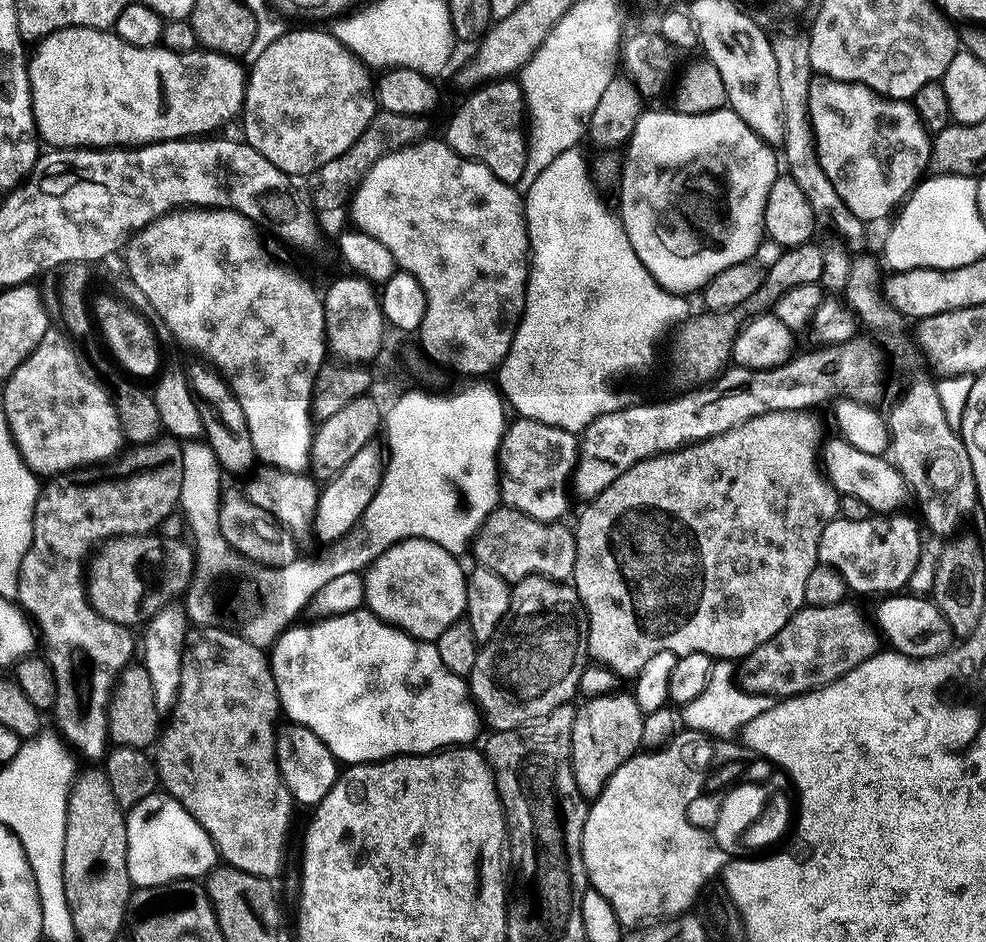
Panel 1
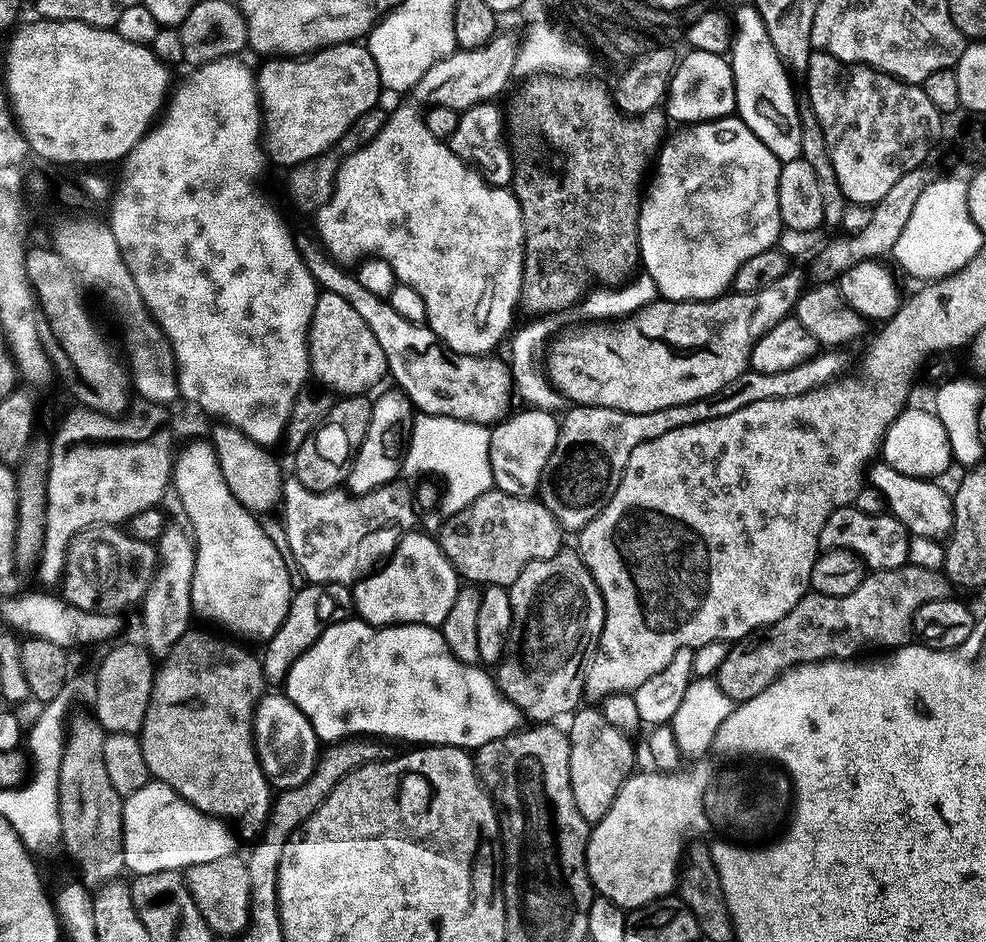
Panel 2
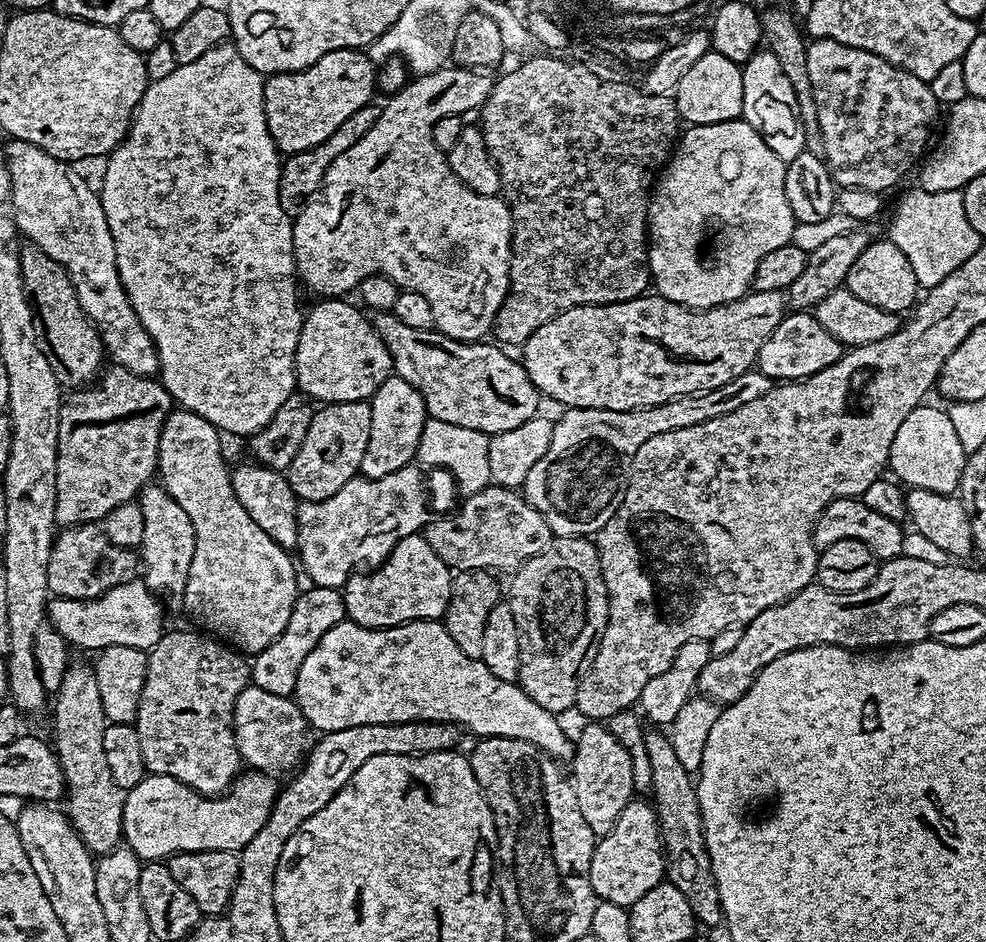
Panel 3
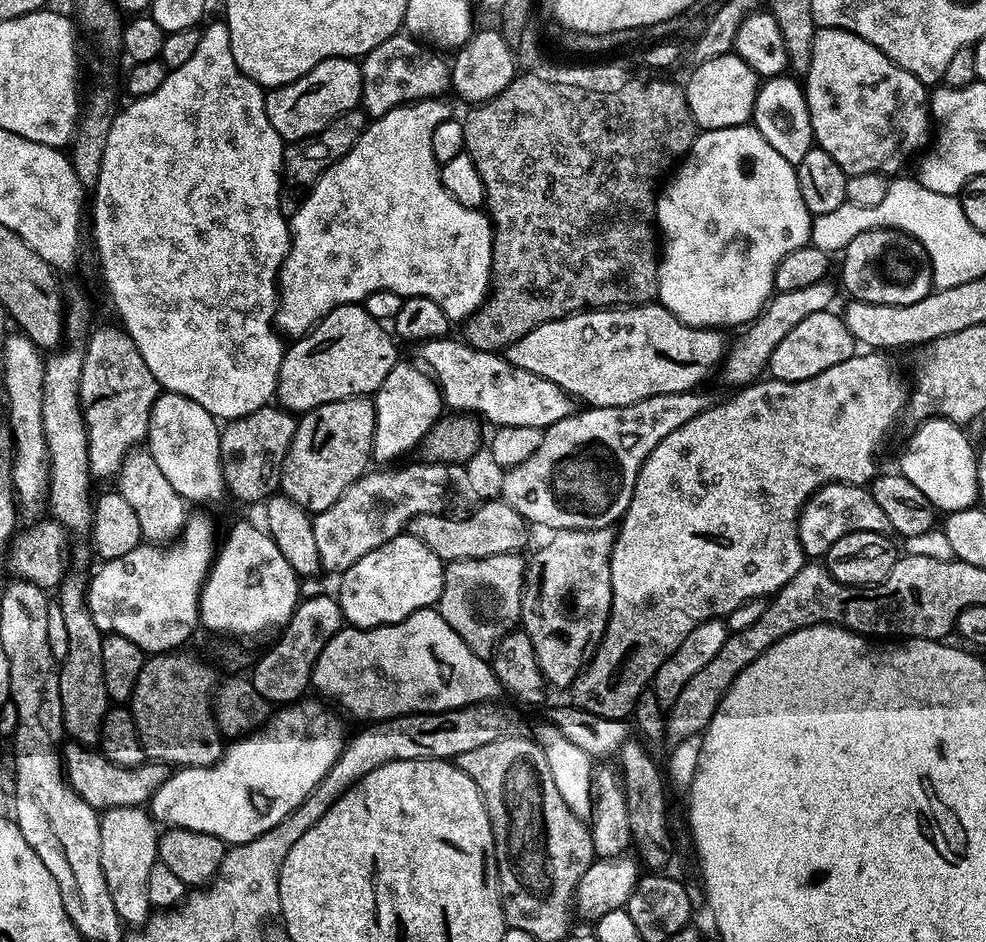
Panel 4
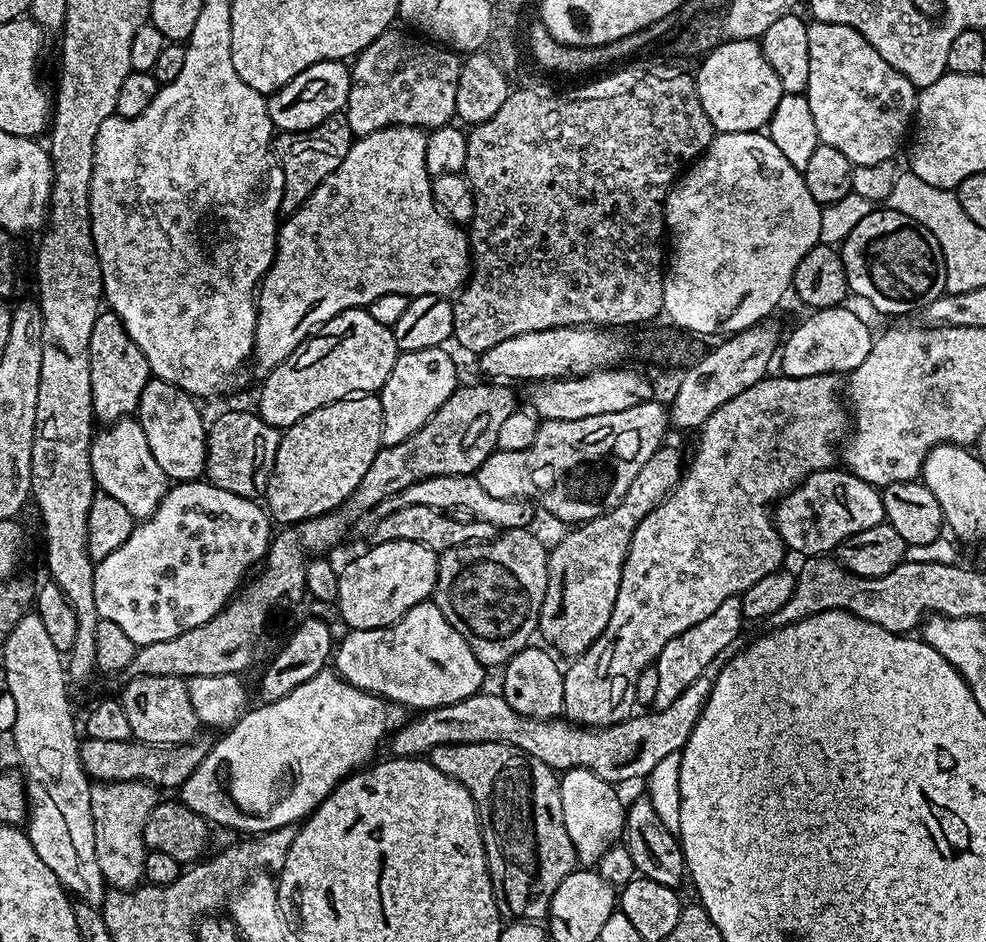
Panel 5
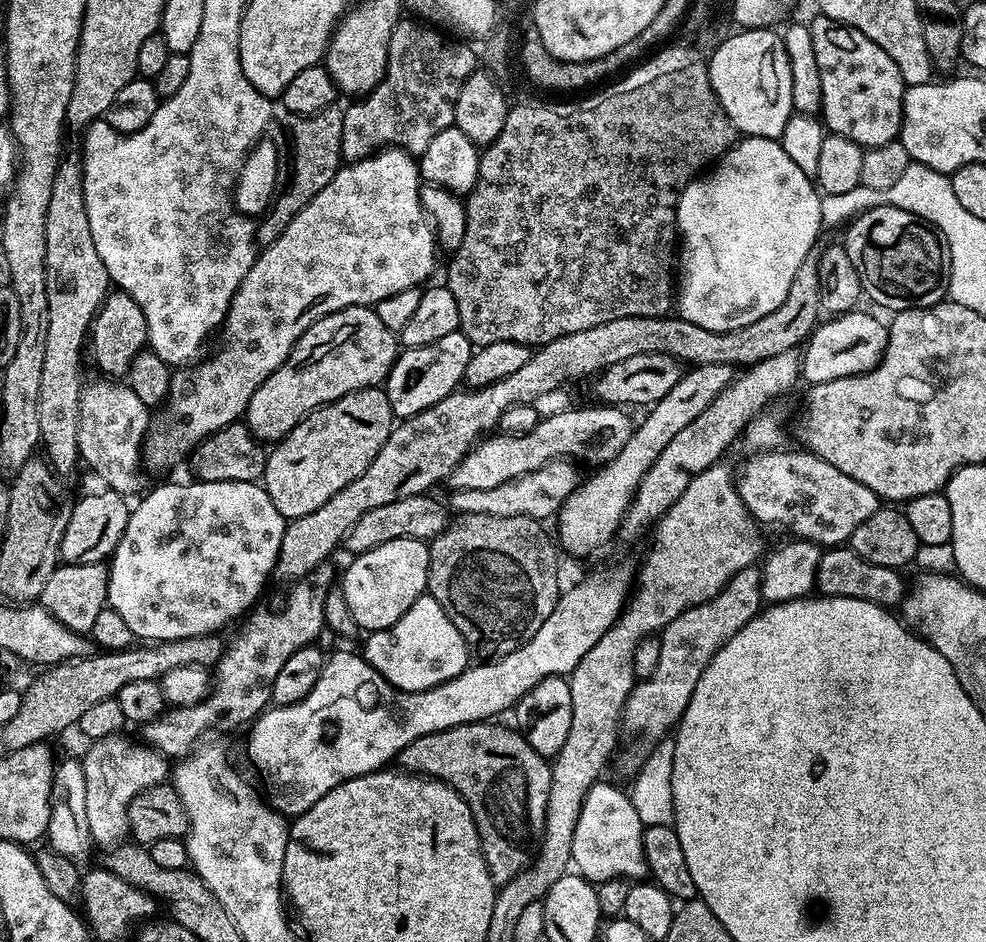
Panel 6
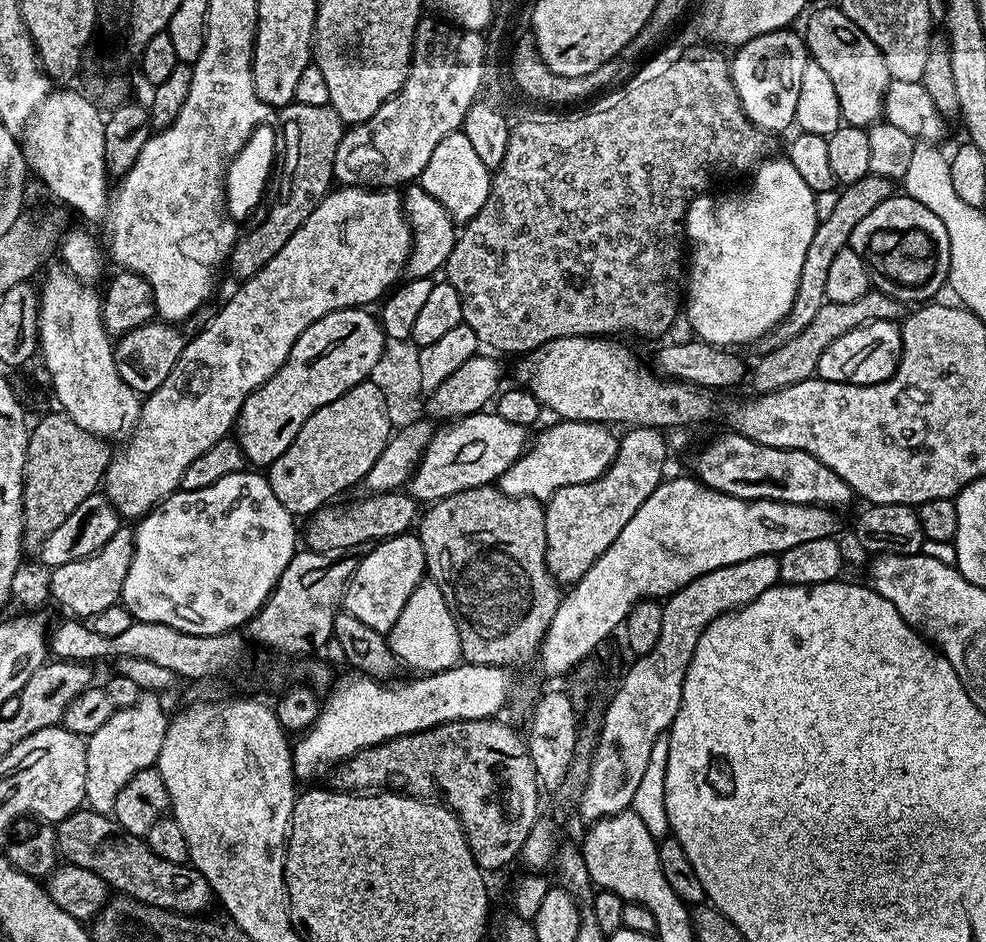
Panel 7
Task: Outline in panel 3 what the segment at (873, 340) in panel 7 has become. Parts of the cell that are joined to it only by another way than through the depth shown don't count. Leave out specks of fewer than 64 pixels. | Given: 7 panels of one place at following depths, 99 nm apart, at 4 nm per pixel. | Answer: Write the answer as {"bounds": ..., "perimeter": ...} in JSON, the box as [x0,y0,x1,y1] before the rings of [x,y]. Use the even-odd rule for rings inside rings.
{"bounds":[755,310,845,382],"perimeter":[[[792,310],[778,322],[778,330],[766,338],[755,367],[774,382],[795,382],[818,374],[818,370],[826,370],[826,366],[834,366],[845,351],[845,345],[840,344],[811,311]]]}

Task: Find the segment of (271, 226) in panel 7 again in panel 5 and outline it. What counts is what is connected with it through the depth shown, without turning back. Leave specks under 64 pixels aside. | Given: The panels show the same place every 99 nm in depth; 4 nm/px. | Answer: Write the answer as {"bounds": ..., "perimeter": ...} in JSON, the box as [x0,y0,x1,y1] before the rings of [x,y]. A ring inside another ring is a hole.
{"bounds":[274,114,353,214],"perimeter":[[[342,114],[326,118],[326,122],[305,132],[277,135],[274,140],[274,156],[280,159],[280,168],[284,171],[284,193],[278,203],[279,211],[284,214],[297,212],[310,198],[310,194],[314,194],[316,187],[327,176],[334,174],[338,166],[342,166],[342,158],[346,158],[353,139],[350,122]]]}

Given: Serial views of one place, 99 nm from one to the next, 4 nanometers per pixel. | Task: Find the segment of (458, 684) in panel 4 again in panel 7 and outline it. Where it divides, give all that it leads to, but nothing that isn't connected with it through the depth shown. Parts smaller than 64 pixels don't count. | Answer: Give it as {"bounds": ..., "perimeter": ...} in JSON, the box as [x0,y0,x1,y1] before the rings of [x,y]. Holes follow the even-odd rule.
{"bounds":[386,578,461,674],"perimeter":[[[430,578],[421,580],[414,594],[410,594],[406,606],[402,606],[402,614],[398,614],[398,622],[394,622],[392,629],[386,633],[386,639],[397,661],[403,667],[405,664],[406,667],[413,668],[416,671],[413,673],[416,674],[441,672],[447,668],[455,668],[461,659],[458,626],[450,614],[450,606],[446,606],[446,598],[442,598],[442,590],[438,590],[438,586]]]}

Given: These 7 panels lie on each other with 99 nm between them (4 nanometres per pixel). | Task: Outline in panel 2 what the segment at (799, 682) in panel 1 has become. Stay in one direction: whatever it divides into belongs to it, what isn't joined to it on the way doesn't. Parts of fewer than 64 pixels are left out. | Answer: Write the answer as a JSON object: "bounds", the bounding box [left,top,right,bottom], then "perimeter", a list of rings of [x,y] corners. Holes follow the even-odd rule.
{"bounds":[714,563,950,702],"perimeter":[[[910,563],[892,571],[873,571],[865,575],[858,590],[850,590],[850,594],[827,596],[809,591],[807,596],[796,603],[794,610],[790,610],[790,614],[767,625],[759,634],[735,641],[729,647],[726,658],[722,658],[722,666],[717,670],[714,679],[733,702],[743,702],[762,694],[762,690],[770,687],[785,672],[801,665],[822,664],[827,660],[850,660],[864,654],[859,652],[864,652],[867,648],[895,650],[909,643],[913,635],[912,618],[917,610],[926,602],[947,600],[949,596],[950,585],[940,572],[931,572]]]}

